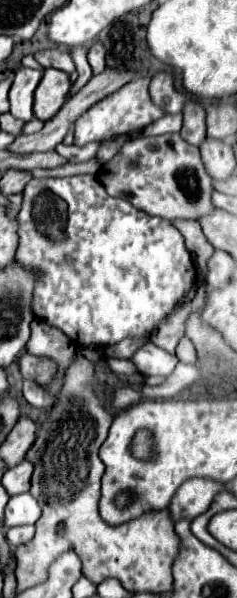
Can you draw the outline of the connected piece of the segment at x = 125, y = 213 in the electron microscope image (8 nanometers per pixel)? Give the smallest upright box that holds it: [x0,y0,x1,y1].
[16,174,196,346]

